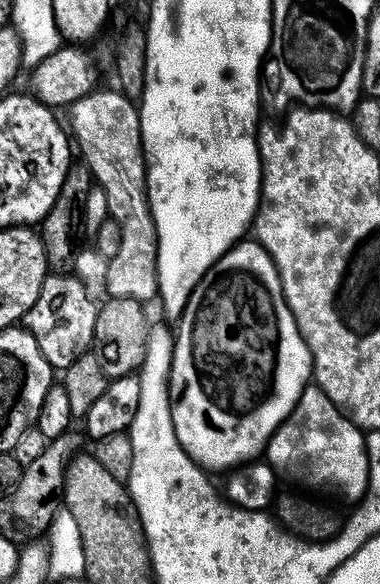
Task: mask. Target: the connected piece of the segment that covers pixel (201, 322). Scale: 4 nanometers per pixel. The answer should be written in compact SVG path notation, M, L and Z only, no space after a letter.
M257 242L239 244L198 283L198 288L191 294L181 320L177 321L176 324L174 361L172 362L172 378L170 379L170 404L174 408L172 422L176 426L176 438L180 442L180 446L194 459L195 464L206 470L211 470L210 468L234 468L230 470L238 470L257 461L265 453L266 447L270 444L270 439L282 429L282 423L294 415L296 406L303 394L307 388L311 387L313 374L314 359L310 353L310 347L306 339L302 337L298 320L286 300L286 288L282 285L282 279L273 258Z

